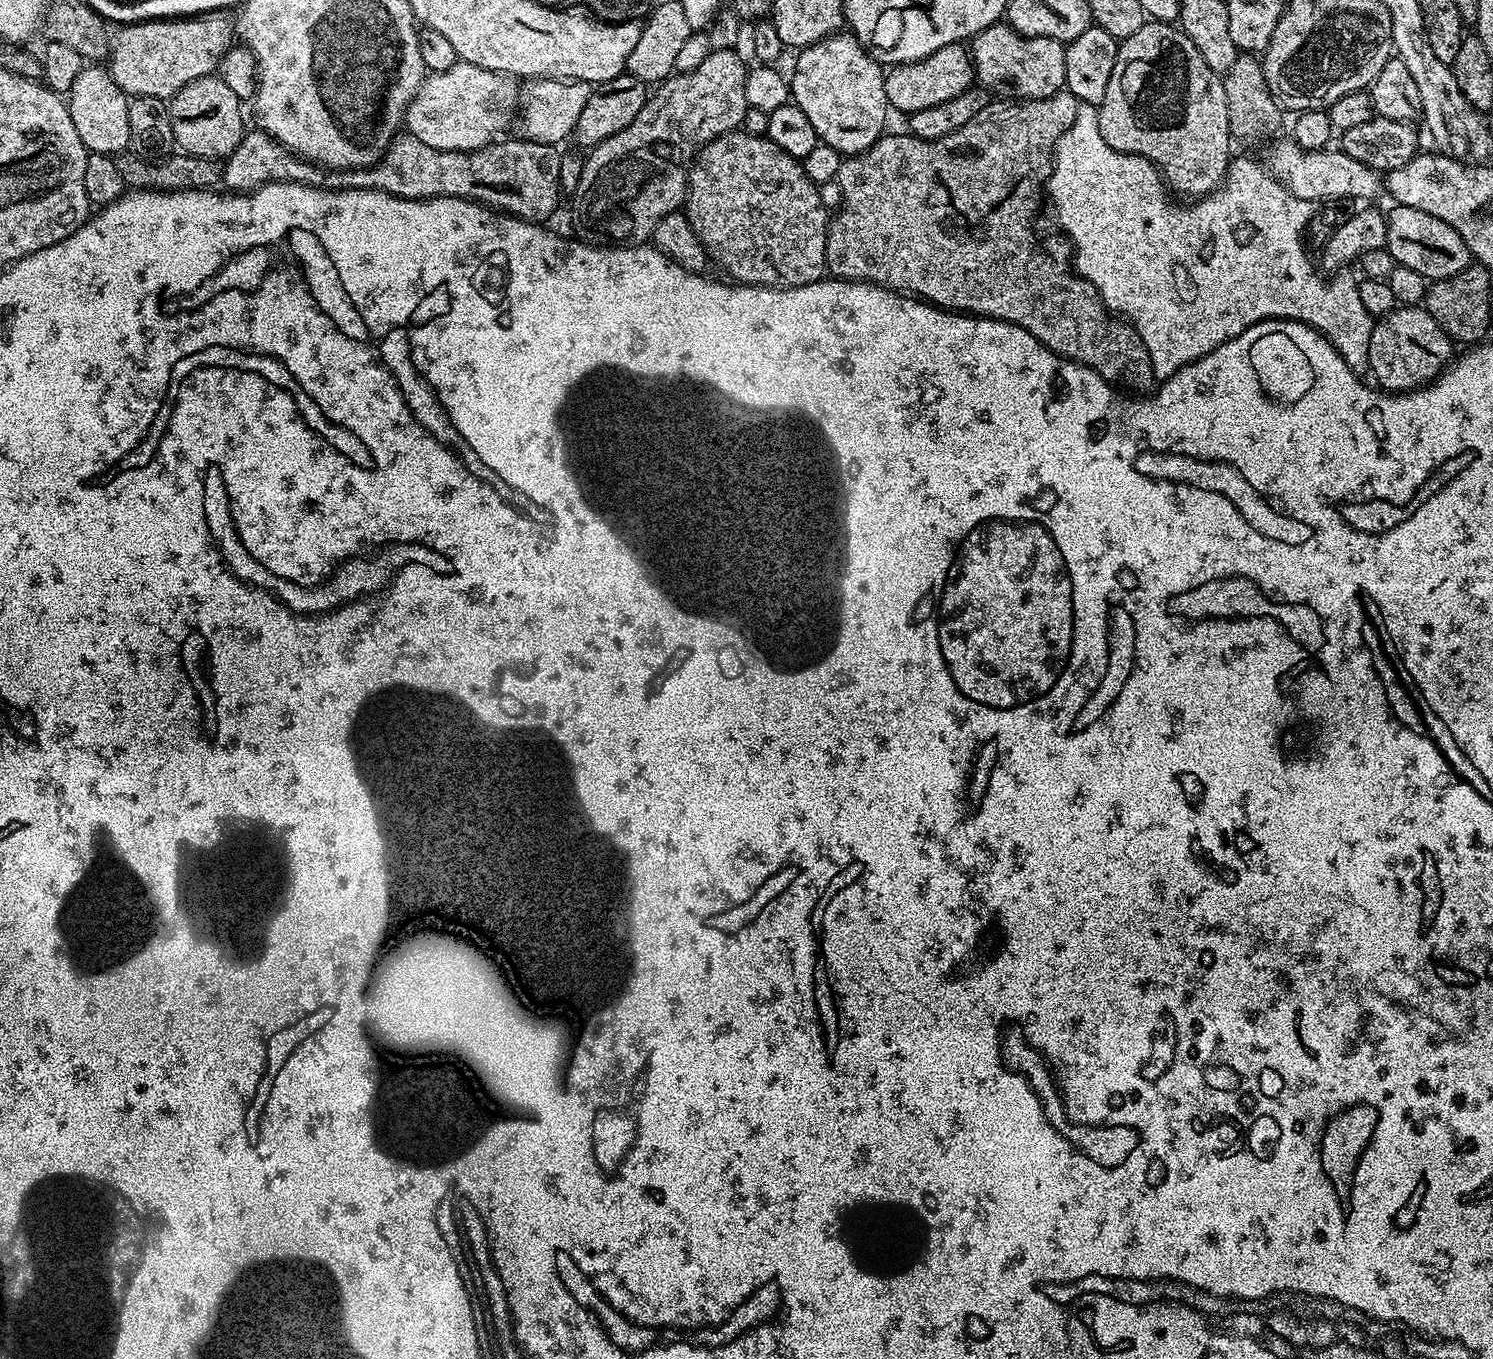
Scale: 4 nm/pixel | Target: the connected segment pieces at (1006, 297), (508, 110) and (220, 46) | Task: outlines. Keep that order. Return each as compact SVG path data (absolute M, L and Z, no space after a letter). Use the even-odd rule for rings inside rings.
M1061 90L1050 98L1041 100L1006 100L997 99L990 102L962 130L954 130L954 134L946 134L946 138L937 140L923 140L914 135L880 137L874 146L870 146L857 156L850 156L840 161L840 172L835 183L840 184L840 196L844 199L844 209L835 213L834 219L828 226L828 241L826 242L826 268L833 277L842 280L854 280L865 284L878 284L881 288L891 288L901 294L911 294L925 302L931 302L938 308L955 310L961 314L975 314L981 318L1005 320L1011 324L1022 326L1034 338L1038 338L1049 350L1057 352L1066 360L1073 360L1076 364L1084 364L1087 368L1097 372L1102 379L1120 390L1127 390L1132 394L1144 394L1157 383L1156 375L1152 373L1150 354L1136 333L1135 328L1123 319L1114 318L1108 311L1102 298L1097 294L1095 286L1083 280L1079 274L1070 270L1074 260L1072 245L1063 235L1057 234L1045 242L1044 248L1036 248L1036 232L1032 229L1032 219L1040 208L1042 189L1048 183L1048 176L1052 173L1052 162L1056 155L1056 144L1074 126L1074 118L1078 114L1080 101L1073 92Z
M457 59L450 70L425 75L423 84L416 91L416 96L404 116L407 135L417 136L422 142L426 142L426 146L434 146L436 150L443 152L477 152L480 148L486 148L501 135L499 132L511 120L513 123L517 115L518 105L522 100L522 88L516 84L519 84L517 77L491 72L482 66L474 66L470 62Z
M224 10L126 24L119 31L111 37L106 67L129 98L153 96L170 101L188 83L213 75L220 67L220 59L234 44L234 20Z

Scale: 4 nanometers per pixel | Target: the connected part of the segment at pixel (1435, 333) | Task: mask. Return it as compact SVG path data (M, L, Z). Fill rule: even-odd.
M1397 306L1372 325L1368 372L1389 393L1415 390L1433 380L1452 363L1454 341L1423 306Z

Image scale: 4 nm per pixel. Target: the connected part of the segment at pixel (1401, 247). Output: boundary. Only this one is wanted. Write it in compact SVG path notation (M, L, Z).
M1396 204L1387 209L1388 252L1396 259L1397 265L1410 270L1418 270L1424 279L1431 282L1450 278L1473 263L1472 251L1466 246L1462 234L1454 230L1442 218L1434 218L1434 214L1426 214L1426 210L1414 210L1414 206Z

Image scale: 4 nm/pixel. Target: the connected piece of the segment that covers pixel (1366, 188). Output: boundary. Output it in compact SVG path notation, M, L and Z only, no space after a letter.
M1285 138L1272 152L1267 167L1273 176L1287 188L1290 194L1309 202L1316 200L1360 200L1356 202L1372 202L1379 192L1382 192L1382 176L1375 168L1366 166L1354 158L1347 156L1343 150L1321 150L1318 152L1307 152L1306 149L1297 146L1295 140Z

